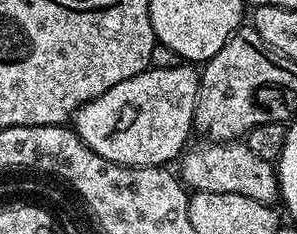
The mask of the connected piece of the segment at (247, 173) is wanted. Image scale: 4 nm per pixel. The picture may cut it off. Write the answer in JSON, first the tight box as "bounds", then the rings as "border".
{"bounds":[179,142,278,206],"border":[[[244,142],[200,143],[194,143],[179,160],[179,176],[186,189],[211,194],[243,194],[243,198],[255,198],[255,202],[270,206],[278,203],[277,169],[270,161],[251,154]]]}

